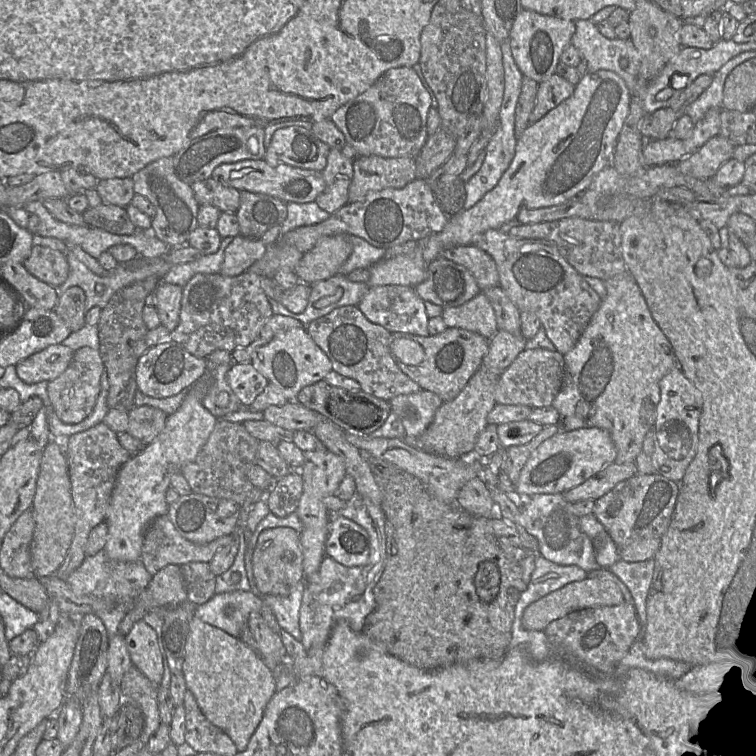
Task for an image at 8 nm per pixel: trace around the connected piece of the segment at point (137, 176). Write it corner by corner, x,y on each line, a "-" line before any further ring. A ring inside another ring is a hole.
163,157
155,160
135,173
132,177
135,194
146,197
155,207
155,216
152,218
152,229
155,236
165,242
170,248
178,248
185,245
190,234
198,227
197,213
199,204
195,199
192,186
183,182
177,176
173,157

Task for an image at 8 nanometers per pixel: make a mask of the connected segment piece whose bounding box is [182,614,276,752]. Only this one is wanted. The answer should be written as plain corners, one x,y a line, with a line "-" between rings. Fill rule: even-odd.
193,615
184,648
182,666
187,690
191,691
205,717
225,732
243,752
266,705
276,693
273,673
261,656
237,637
202,622

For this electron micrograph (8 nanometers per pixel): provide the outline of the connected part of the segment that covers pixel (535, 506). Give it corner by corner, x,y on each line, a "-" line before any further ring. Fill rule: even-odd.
556,493
556,494
535,494
532,496
529,496
525,499
523,499
523,503
522,503
522,508
520,510
520,525
524,527
524,529
533,537
535,537
538,540
539,543
539,551
540,551
540,556
550,560
551,562
560,564
560,565
575,565
578,566
579,568
583,569
584,571
591,573
592,571
598,570
598,569
606,569
606,568
601,568
595,558
595,551
594,551
594,547
593,547
593,543
592,540
586,535
584,534
579,526
579,520
580,518
578,516
576,516
573,512
572,512
572,506
573,504
568,502
565,499
565,496
563,493

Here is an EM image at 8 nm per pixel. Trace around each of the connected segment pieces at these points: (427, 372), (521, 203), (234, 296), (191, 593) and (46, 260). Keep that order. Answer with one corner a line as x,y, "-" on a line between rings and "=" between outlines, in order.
448,328
437,335
420,336
410,333
391,332
394,338
409,338
421,344
425,350
425,358
419,365
413,366
405,364
398,358
395,361
398,367
413,381
415,381
423,390
431,391
441,399
446,401
453,400
466,386
469,379
475,374
478,368
482,365
484,356
489,350
490,340
486,337
461,328
=
609,70
587,72
575,85
573,94
550,110
538,121
530,124
517,139
515,156
497,185
487,192
473,207
452,216
444,228
423,239
411,255
381,259
369,267
369,287
382,285
405,285
415,287
427,277
427,265
450,247
472,245
477,236
489,229
500,229
514,220
521,209
537,209
558,205
579,195
591,183
594,176
612,163
612,156
623,123
629,113
631,95
624,80
=
245,271
237,276
225,276
221,273
196,274
182,288
182,299
179,314
179,323
173,330
165,328
162,324
148,330
146,335
134,343
134,353
137,357
143,355
151,347
176,342
185,348
190,354
199,358
206,358
215,350
233,350
250,345
259,335
266,321
272,316
272,306
267,295
261,287
262,278
259,275
=
190,562
181,565
180,570
189,602
204,604
215,595
216,576
211,572
209,563
=
34,245
23,265
30,274
52,287
63,284
69,274
69,264
65,255
44,246

